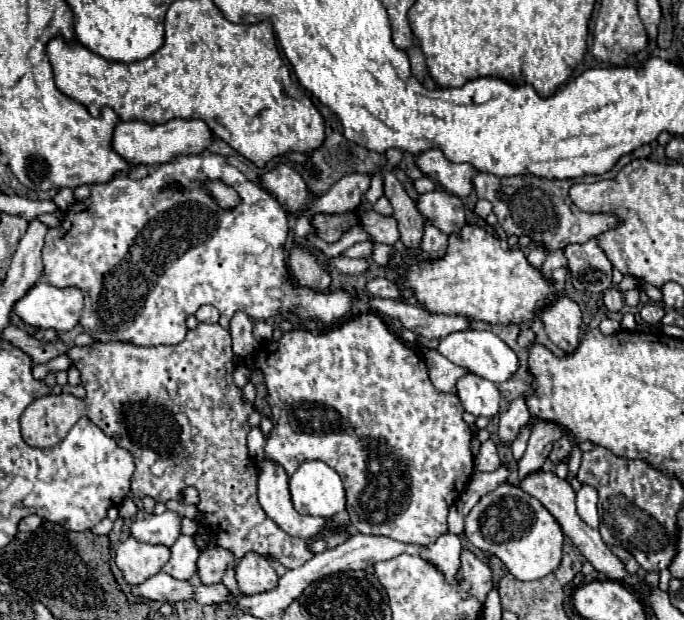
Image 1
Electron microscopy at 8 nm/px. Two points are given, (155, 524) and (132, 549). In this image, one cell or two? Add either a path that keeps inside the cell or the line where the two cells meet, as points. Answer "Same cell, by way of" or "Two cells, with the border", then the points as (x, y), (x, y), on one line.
Two cells, with the border (131, 536), (138, 539), (138, 541), (143, 541), (144, 543), (153, 543), (154, 545), (160, 544), (170, 548)

